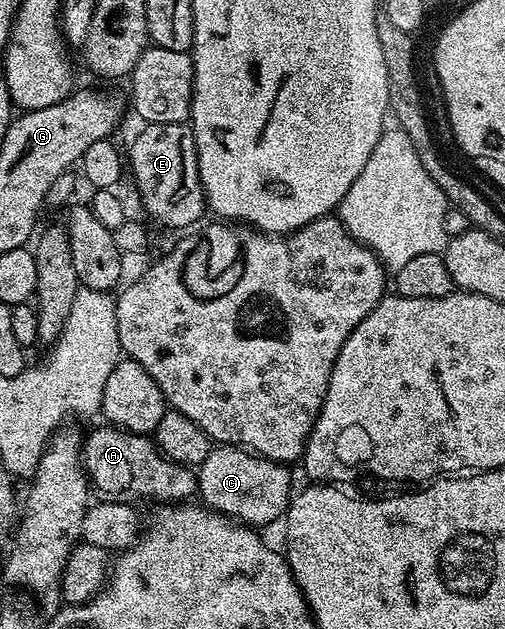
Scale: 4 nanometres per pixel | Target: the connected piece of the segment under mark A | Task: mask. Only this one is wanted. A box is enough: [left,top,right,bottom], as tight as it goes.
[84,424,197,504]

